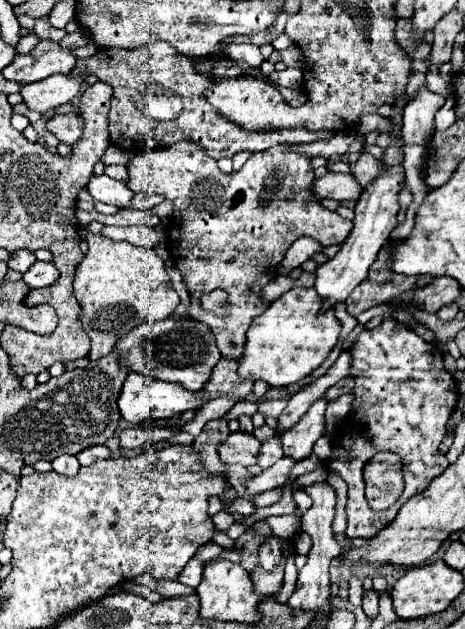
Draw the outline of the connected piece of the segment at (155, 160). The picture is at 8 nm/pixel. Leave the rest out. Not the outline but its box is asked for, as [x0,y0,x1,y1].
[126,140,352,358]

